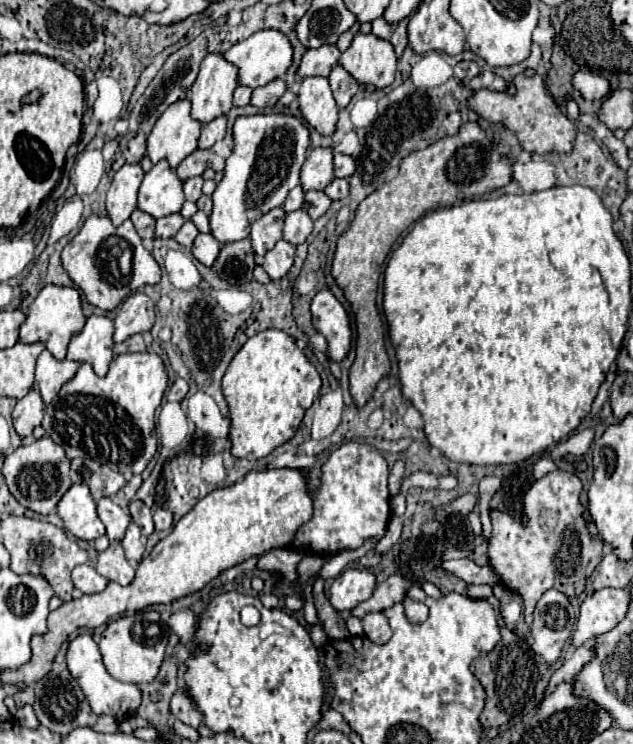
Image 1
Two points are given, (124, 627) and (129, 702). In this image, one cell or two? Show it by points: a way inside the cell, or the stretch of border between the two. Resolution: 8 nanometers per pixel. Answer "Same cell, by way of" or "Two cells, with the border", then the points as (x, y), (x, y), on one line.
Two cells, with the border (97, 640), (107, 672), (121, 682), (140, 685)

